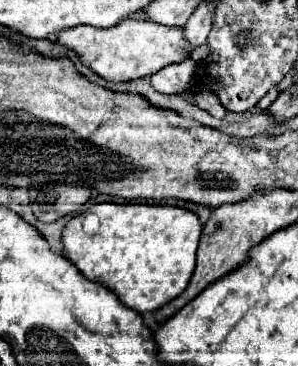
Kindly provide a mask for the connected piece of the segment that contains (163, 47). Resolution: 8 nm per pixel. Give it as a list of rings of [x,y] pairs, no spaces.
[[[125,19],[109,29],[77,25],[73,29],[59,31],[53,43],[65,47],[67,51],[73,51],[83,65],[87,65],[93,73],[97,73],[107,81],[131,81],[139,77],[149,77],[171,63],[185,61],[189,57],[201,61],[209,55],[207,45],[201,45],[197,49],[187,45],[187,41],[183,39],[183,29],[157,25],[153,21],[135,21],[135,19]]]

